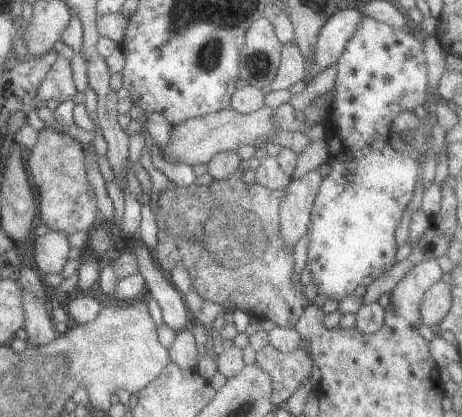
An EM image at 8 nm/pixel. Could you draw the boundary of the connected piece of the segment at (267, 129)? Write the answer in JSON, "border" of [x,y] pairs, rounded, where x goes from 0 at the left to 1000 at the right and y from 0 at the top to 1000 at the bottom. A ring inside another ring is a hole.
{"border":[[[574,249],[554,266],[522,273],[502,259],[485,259],[468,271],[442,273],[424,283],[400,285],[381,302],[370,302],[368,324],[359,348],[338,365],[353,381],[379,393],[448,393],[450,384],[476,362],[506,360],[528,348],[567,348],[574,333],[597,312],[591,302],[591,266]]]}

